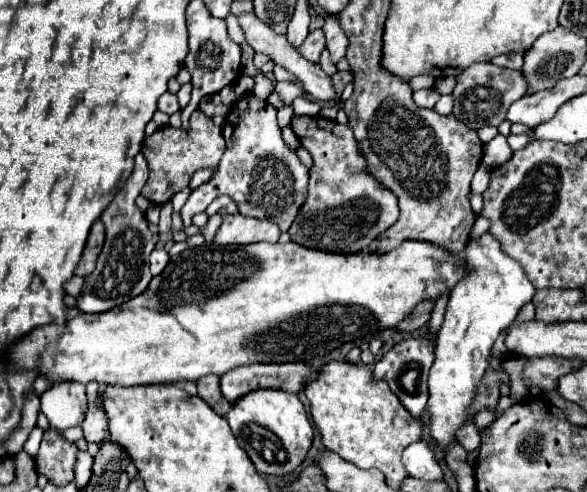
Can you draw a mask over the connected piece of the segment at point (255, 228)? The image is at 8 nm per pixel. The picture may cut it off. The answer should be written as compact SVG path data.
M223 214L223 224L217 230L215 244L253 244L253 242L277 242L281 230L271 220L259 220L243 214Z

